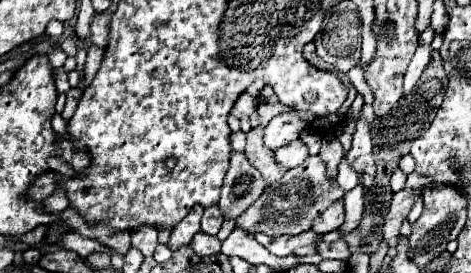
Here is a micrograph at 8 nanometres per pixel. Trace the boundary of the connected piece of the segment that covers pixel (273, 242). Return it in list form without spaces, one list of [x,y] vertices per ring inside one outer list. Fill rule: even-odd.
[[[308,230],[306,234],[296,234],[296,236],[278,236],[278,238],[270,238],[266,234],[256,234],[256,240],[274,256],[288,256],[292,254],[296,248],[304,248],[304,246],[318,246],[320,244],[320,234],[314,234],[314,230]]]

